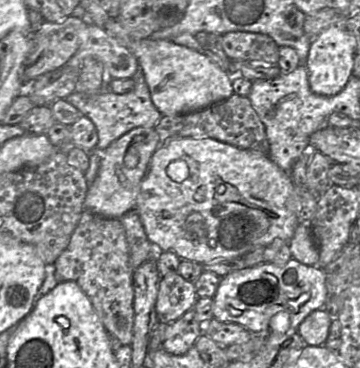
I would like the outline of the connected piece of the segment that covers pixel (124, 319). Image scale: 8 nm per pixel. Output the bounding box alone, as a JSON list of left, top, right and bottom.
[54,210,135,346]

